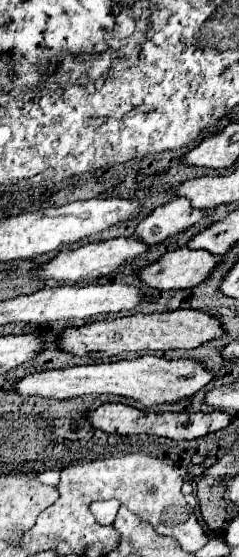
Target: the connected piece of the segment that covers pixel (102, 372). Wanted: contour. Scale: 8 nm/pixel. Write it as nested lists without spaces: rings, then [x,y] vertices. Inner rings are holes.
[[[140,356],[136,360],[120,360],[112,364],[94,366],[72,366],[64,370],[48,370],[22,378],[16,382],[16,392],[20,396],[42,396],[42,398],[76,398],[84,394],[116,394],[142,402],[144,406],[156,404],[176,404],[184,398],[192,398],[206,384],[214,380],[214,374],[204,368],[198,360],[180,358],[166,360],[158,356]]]

